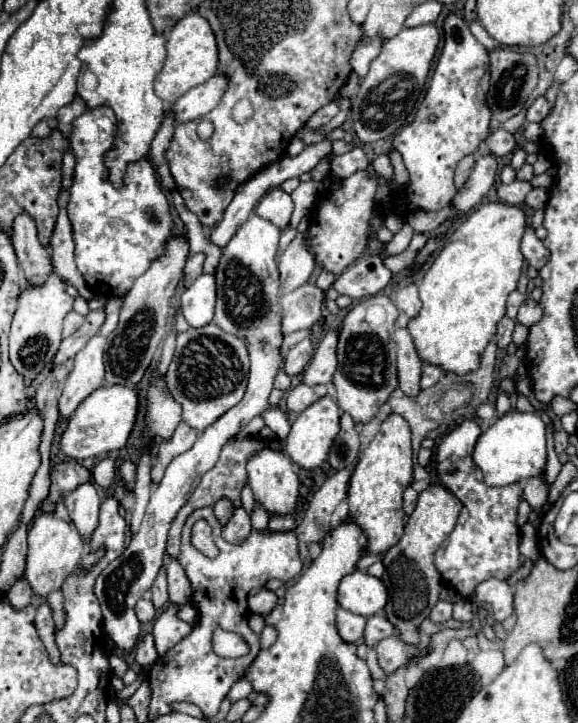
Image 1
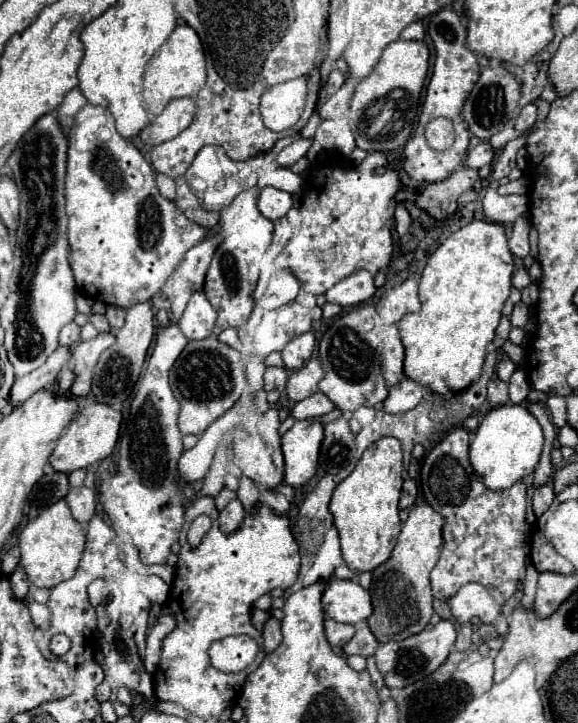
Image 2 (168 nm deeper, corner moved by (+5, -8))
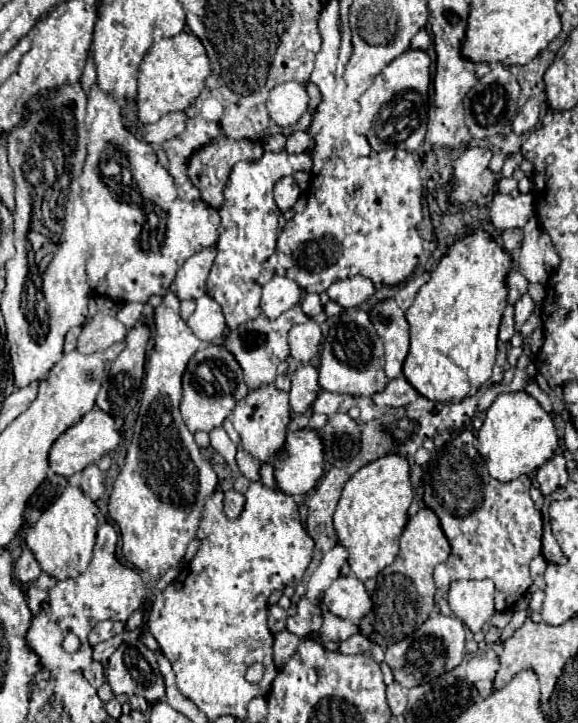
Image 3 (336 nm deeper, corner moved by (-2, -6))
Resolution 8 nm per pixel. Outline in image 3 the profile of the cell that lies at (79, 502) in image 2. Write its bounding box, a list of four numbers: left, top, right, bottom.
[80,465,104,499]

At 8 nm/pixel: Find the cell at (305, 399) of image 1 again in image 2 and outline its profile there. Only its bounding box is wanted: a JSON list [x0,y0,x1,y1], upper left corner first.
[291,391,335,419]

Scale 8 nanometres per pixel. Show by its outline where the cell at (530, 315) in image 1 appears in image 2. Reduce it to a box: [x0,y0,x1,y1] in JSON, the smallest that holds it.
[511,303,529,327]

